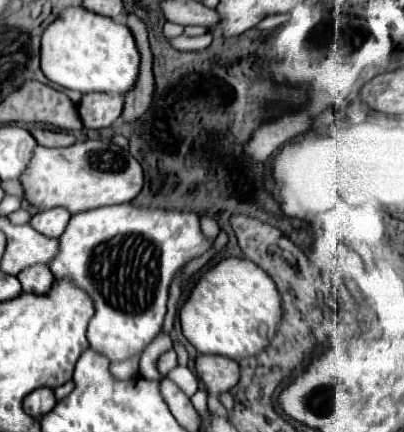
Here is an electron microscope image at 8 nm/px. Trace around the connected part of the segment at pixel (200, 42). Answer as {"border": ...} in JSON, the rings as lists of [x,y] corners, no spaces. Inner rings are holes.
{"border":[[[206,32],[204,36],[196,36],[196,38],[188,38],[188,36],[178,36],[178,38],[168,38],[170,46],[180,50],[180,52],[194,52],[194,50],[202,50],[212,42],[212,34]]]}

